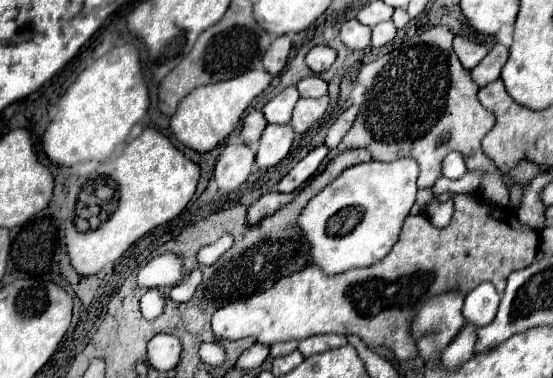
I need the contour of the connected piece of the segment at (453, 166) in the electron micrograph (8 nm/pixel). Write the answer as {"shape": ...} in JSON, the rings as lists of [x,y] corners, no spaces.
{"shape":[[[450,153],[446,159],[444,159],[444,177],[448,179],[460,179],[462,175],[466,173],[466,165],[464,165],[464,159],[460,153]]]}

